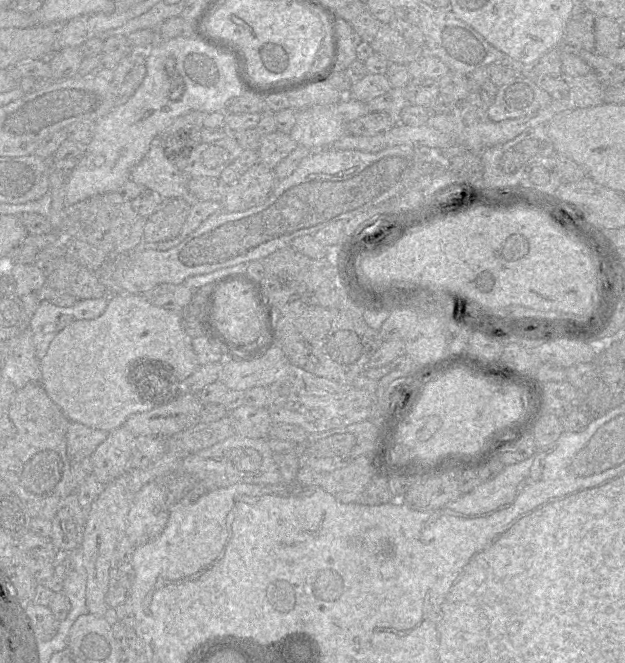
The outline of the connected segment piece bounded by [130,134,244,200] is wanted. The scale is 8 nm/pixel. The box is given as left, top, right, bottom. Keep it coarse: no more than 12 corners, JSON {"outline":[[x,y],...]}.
{"outline":[[229,134],[171,160],[156,138],[130,180],[190,199],[189,177],[220,178],[243,150]]}

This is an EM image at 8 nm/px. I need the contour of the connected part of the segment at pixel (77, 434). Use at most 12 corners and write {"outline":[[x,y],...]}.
{"outline":[[71,422],[67,456],[72,464],[89,457],[108,432]]}

